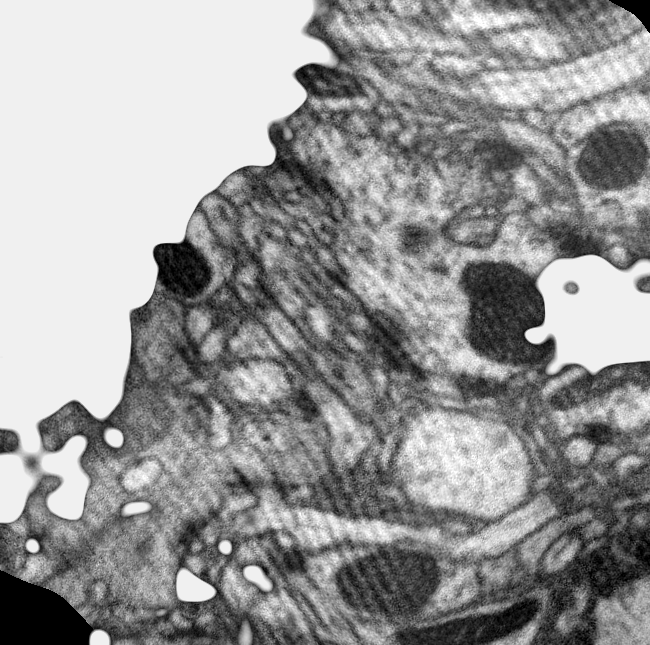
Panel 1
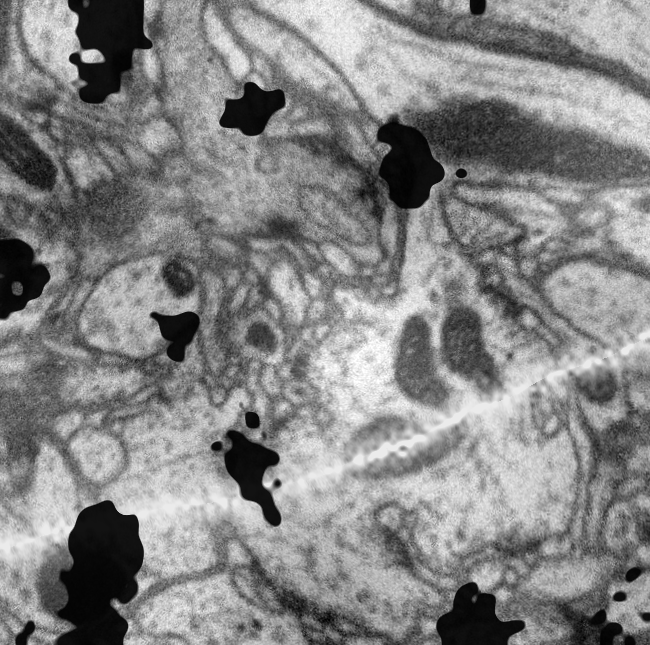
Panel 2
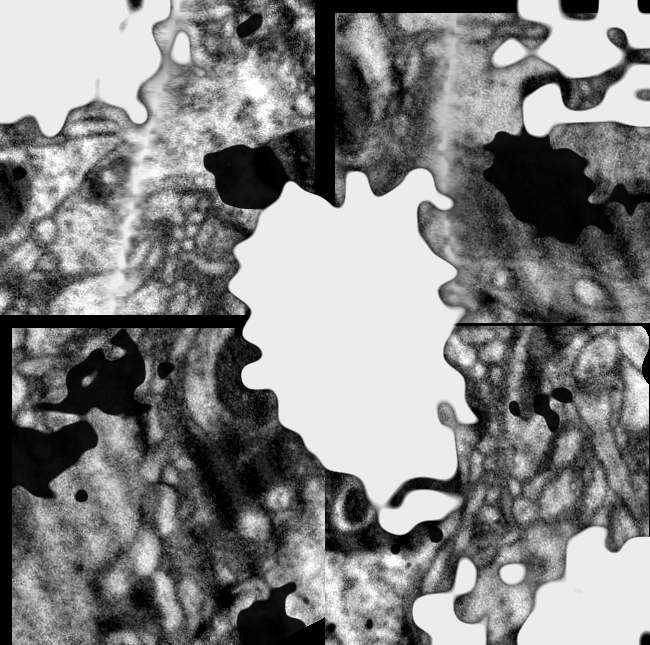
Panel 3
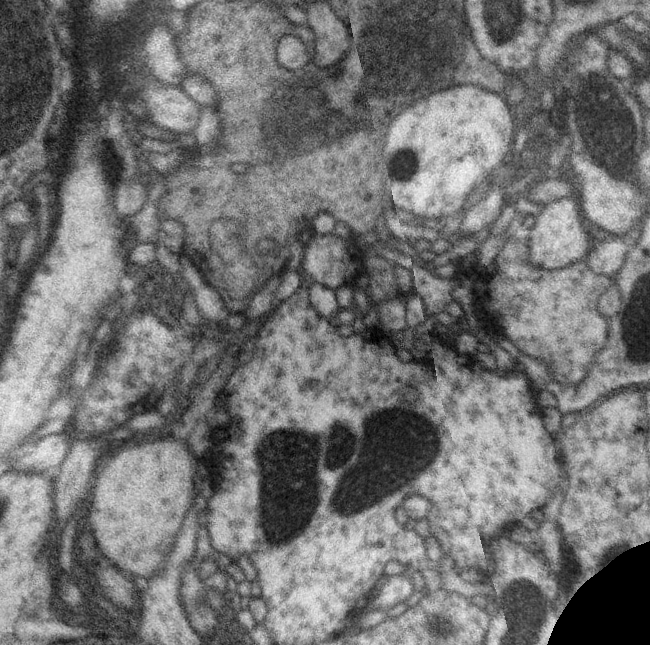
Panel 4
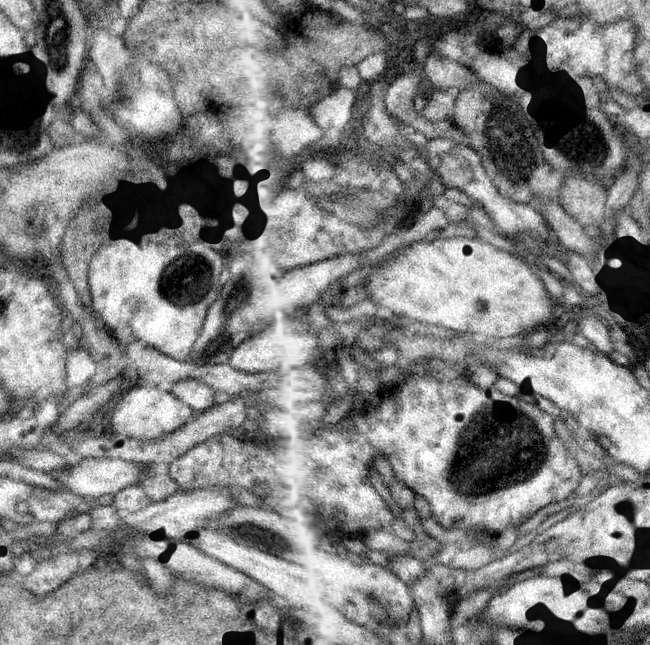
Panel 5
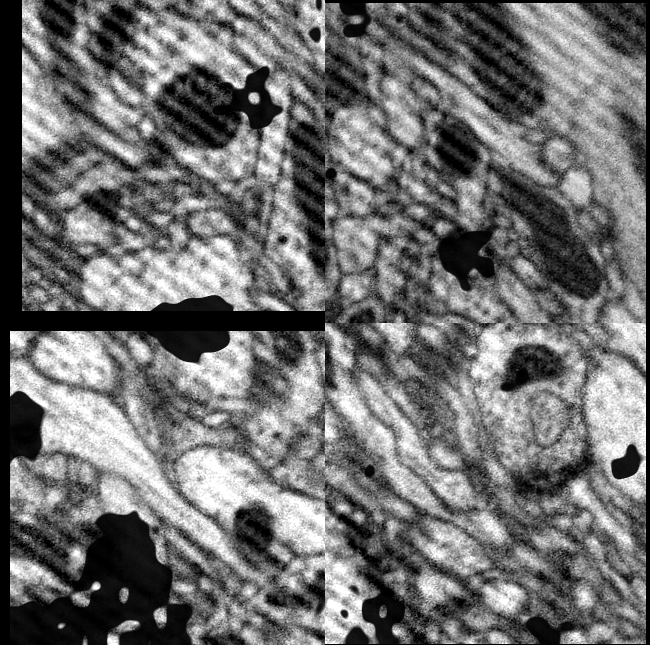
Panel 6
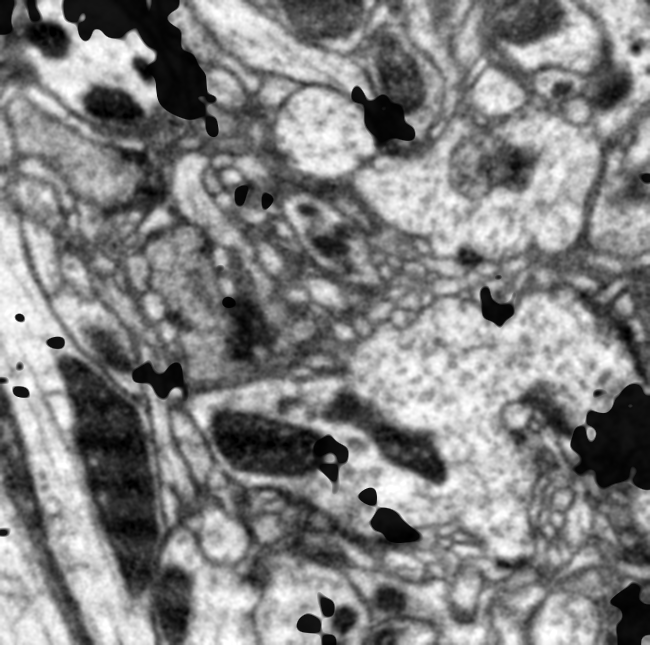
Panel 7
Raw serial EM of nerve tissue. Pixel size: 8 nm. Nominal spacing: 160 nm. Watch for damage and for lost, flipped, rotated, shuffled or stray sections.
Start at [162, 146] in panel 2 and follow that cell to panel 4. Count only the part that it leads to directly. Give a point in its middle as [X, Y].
[332, 42]

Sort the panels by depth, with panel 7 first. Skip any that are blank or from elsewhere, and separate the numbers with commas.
7, 2, 4, 3, 1, 5, 6

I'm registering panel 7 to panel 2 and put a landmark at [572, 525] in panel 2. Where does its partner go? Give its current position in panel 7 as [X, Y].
[518, 562]

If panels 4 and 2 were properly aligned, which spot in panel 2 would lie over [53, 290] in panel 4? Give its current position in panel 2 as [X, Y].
[491, 89]

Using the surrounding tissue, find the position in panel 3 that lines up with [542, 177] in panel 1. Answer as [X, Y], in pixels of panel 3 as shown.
[305, 37]

